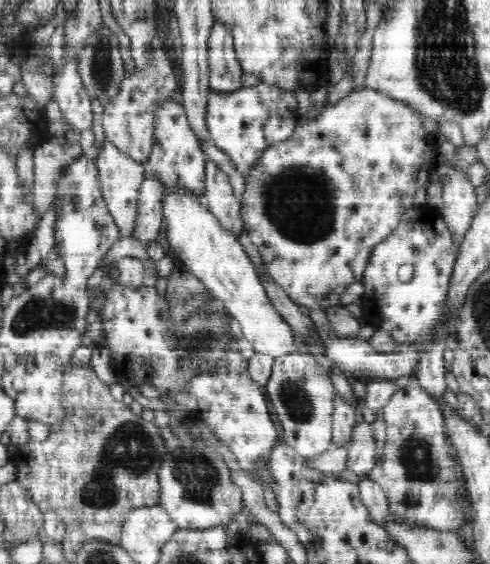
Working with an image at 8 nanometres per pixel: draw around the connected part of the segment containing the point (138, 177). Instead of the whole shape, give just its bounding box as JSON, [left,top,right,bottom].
[95,139,146,236]

